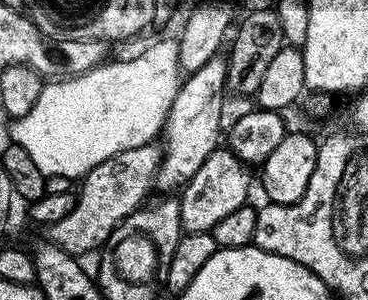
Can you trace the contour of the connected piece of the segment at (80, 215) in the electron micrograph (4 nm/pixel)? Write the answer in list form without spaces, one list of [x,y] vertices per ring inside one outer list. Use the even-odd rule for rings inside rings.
[[[149,142],[137,149],[125,149],[125,153],[101,161],[101,165],[84,175],[78,184],[79,191],[77,187],[73,209],[69,209],[61,221],[50,224],[50,242],[76,257],[83,257],[86,251],[98,252],[115,226],[148,202],[147,194],[156,186],[159,163],[163,159],[163,151],[155,146],[154,142]]]

